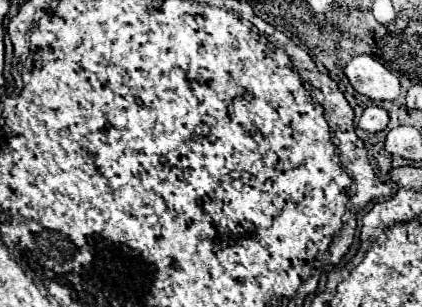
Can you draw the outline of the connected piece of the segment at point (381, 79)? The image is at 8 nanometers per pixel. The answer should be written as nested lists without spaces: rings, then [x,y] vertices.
[[[369,55],[353,57],[345,67],[345,75],[353,89],[371,101],[395,101],[399,97],[401,83],[397,75]]]

